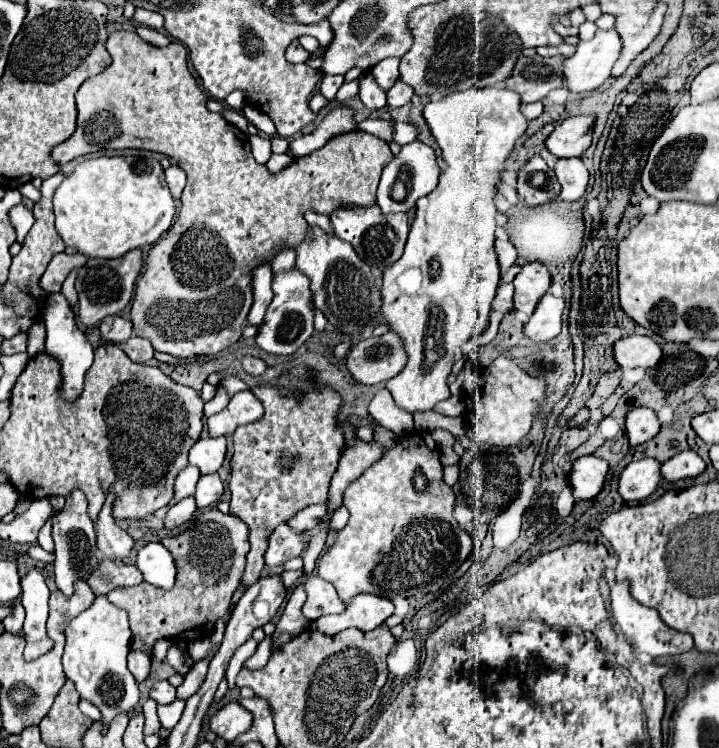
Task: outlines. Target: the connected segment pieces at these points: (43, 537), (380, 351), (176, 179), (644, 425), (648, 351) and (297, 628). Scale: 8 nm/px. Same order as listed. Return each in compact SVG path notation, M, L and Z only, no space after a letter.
M54 516L48 520L48 524L44 524L44 528L40 530L40 534L38 534L38 544L46 550L46 552L54 552L54 542L52 542L52 532L50 532L50 528L52 528L52 520L54 520Z
M394 332L358 342L348 354L348 370L362 384L380 384L406 366L406 350Z
M170 166L166 170L166 182L170 186L170 192L172 192L174 200L180 200L182 190L186 186L186 174L184 174L184 170L180 166Z
M634 408L626 416L626 432L630 446L644 444L660 432L660 420L652 408Z
M630 334L614 344L614 356L622 368L654 368L662 358L662 346L650 336Z
M304 584L296 586L286 608L284 614L280 618L280 622L276 624L276 632L274 636L274 648L286 644L288 640L292 640L294 636L298 636L300 632L304 632L306 628L310 628L310 620L306 620L306 616L302 616L302 604L306 602L306 592L304 592Z

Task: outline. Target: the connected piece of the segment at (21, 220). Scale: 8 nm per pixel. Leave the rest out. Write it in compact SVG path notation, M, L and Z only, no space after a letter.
M20 202L14 208L10 208L10 222L18 234L18 242L24 242L24 236L28 234L28 230L34 224L34 214L32 214L32 210L26 208L24 202Z

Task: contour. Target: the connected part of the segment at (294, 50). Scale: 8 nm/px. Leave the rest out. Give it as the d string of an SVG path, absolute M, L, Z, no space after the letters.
M294 39L288 50L286 50L286 60L292 62L292 64L296 64L296 62L308 62L310 60L310 52L301 47L298 39Z

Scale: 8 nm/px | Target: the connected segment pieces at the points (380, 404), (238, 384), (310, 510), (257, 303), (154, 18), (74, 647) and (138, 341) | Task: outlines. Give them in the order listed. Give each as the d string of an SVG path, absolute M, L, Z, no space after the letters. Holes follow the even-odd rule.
M380 388L376 392L376 396L372 398L370 416L374 416L376 422L380 422L384 428L392 430L398 436L414 430L412 414L408 414L406 410L402 410L394 404L394 398L390 396L388 388Z
M231 376L228 378L225 378L221 384L227 391L229 397L231 398L234 394L238 394L238 392L242 392L242 390L248 390L248 386L240 380L239 377ZM246 386L246 388L244 388Z
M312 504L312 506L306 506L304 510L300 510L294 518L290 518L288 526L292 526L296 532L312 530L320 524L320 520L324 520L326 514L328 514L326 504Z
M268 264L254 270L252 284L254 284L254 304L248 314L248 324L260 326L264 320L266 308L270 306L270 300L272 300L272 270Z
M136 8L136 14L132 18L136 24L144 24L148 28L154 28L154 30L164 30L164 20L162 20L162 14L158 12L152 12L152 10L142 10L142 8Z
M98 596L94 604L78 614L66 628L66 650L64 650L64 674L76 684L80 698L92 702L102 712L102 732L108 732L110 722L118 712L134 712L140 702L138 682L126 666L130 652L132 632L128 628L128 616L124 610L110 604L106 596Z
M132 336L122 344L122 350L128 354L130 360L146 364L148 360L154 358L154 346L150 344L150 340L140 338L140 336Z

